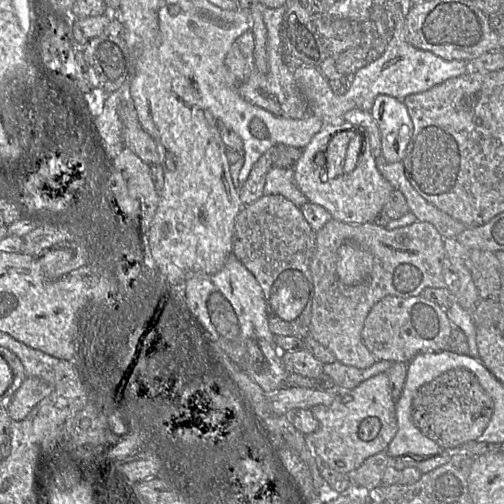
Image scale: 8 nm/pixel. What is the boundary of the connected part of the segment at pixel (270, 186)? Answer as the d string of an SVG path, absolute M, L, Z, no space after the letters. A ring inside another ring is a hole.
M272 167L266 176L263 189L266 195L282 195L291 201L298 208L308 202L308 199L301 193L294 182L294 169L282 169Z

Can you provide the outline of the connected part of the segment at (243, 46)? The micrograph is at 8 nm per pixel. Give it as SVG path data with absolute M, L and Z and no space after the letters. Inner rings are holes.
M252 31L240 35L233 42L225 58L225 65L238 84L245 81L254 71L255 40Z

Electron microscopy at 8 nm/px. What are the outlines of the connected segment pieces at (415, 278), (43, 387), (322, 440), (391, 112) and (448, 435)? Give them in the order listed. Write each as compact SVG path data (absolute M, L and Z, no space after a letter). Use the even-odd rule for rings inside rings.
M331 219L317 231L316 245L310 262L314 295L311 306L309 335L331 351L338 362L358 369L370 367L377 359L363 343L361 332L371 308L386 296L408 298L419 296L423 289L427 287L444 288L442 259L445 256L444 238L428 222L416 221L410 225L387 230L385 227L377 226L371 222L348 224ZM348 241L357 243L373 256L373 269L371 273L363 282L353 286L343 284L339 280L336 271L338 249L343 243Z
M27 377L13 395L8 407L8 415L13 421L21 421L43 399L52 393L51 386L36 378Z
M379 373L351 390L338 390L336 398L330 404L316 405L310 409L318 421L318 428L313 433L305 435L309 450L321 465L343 474L351 474L367 458L387 450L397 432L395 402L390 395L387 373Z
M381 94L375 98L370 113L381 134L381 156L389 162L399 162L413 132L413 123L403 100Z
M462 367L447 369L422 384L410 407L410 419L420 432L441 449L462 446L477 441L493 415L494 403L477 376Z

